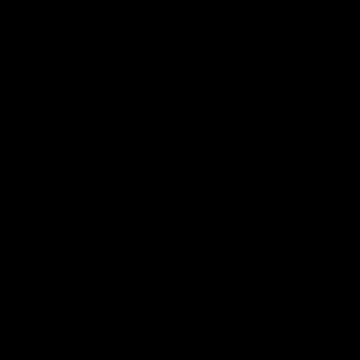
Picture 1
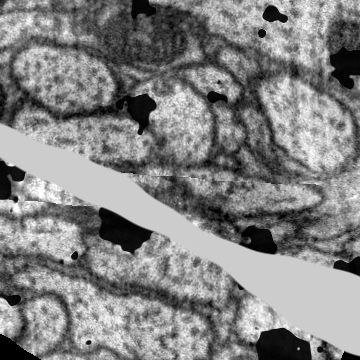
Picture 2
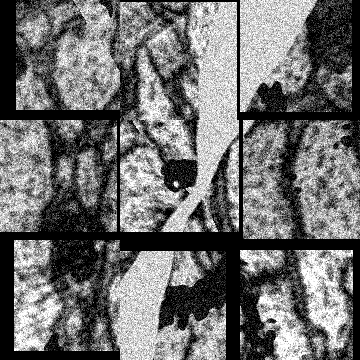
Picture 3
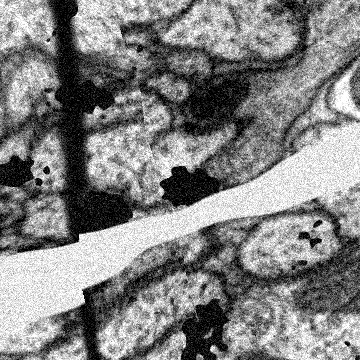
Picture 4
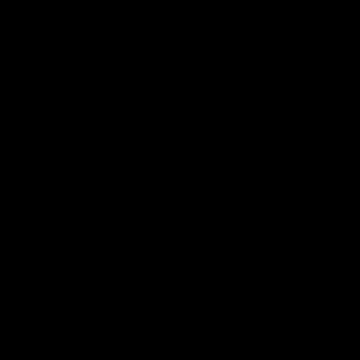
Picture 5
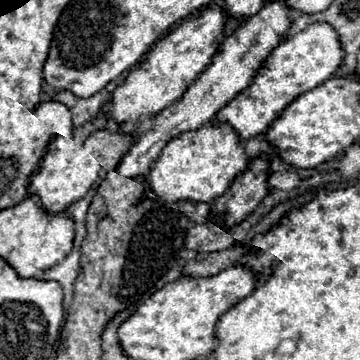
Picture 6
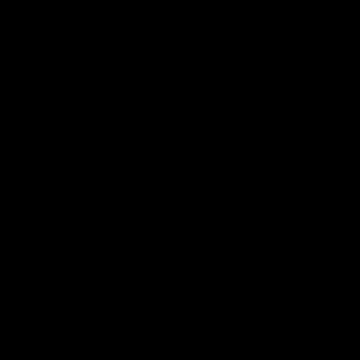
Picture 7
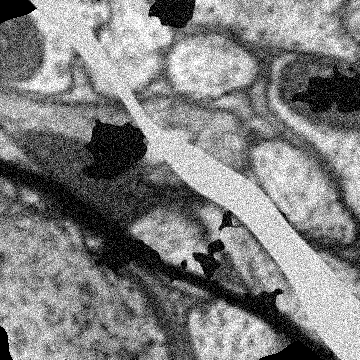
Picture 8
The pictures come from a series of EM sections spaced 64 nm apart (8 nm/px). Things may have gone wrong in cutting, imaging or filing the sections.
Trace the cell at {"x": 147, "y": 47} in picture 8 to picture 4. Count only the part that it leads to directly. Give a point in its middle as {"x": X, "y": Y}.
{"x": 357, "y": 198}

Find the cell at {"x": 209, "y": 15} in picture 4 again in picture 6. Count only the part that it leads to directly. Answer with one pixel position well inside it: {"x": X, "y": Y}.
{"x": 174, "y": 324}

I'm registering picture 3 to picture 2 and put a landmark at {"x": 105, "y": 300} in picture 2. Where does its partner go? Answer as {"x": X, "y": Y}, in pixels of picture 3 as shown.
{"x": 313, "y": 216}

